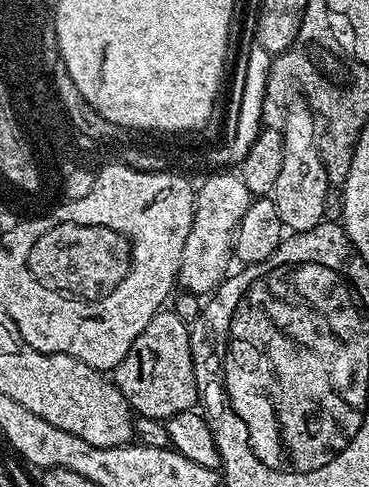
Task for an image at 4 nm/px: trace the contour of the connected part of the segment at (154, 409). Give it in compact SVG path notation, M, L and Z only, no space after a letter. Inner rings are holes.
M172 310L155 314L152 322L140 330L140 338L132 342L128 354L124 354L118 367L113 369L112 379L139 417L165 422L176 414L191 411L200 397L192 362L190 325Z

